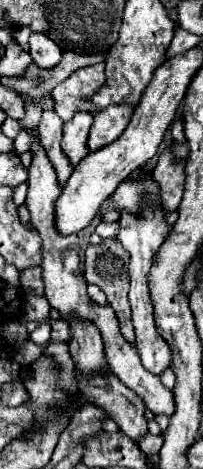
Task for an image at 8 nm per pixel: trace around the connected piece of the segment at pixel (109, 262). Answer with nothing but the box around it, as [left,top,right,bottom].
[84,239,134,343]

